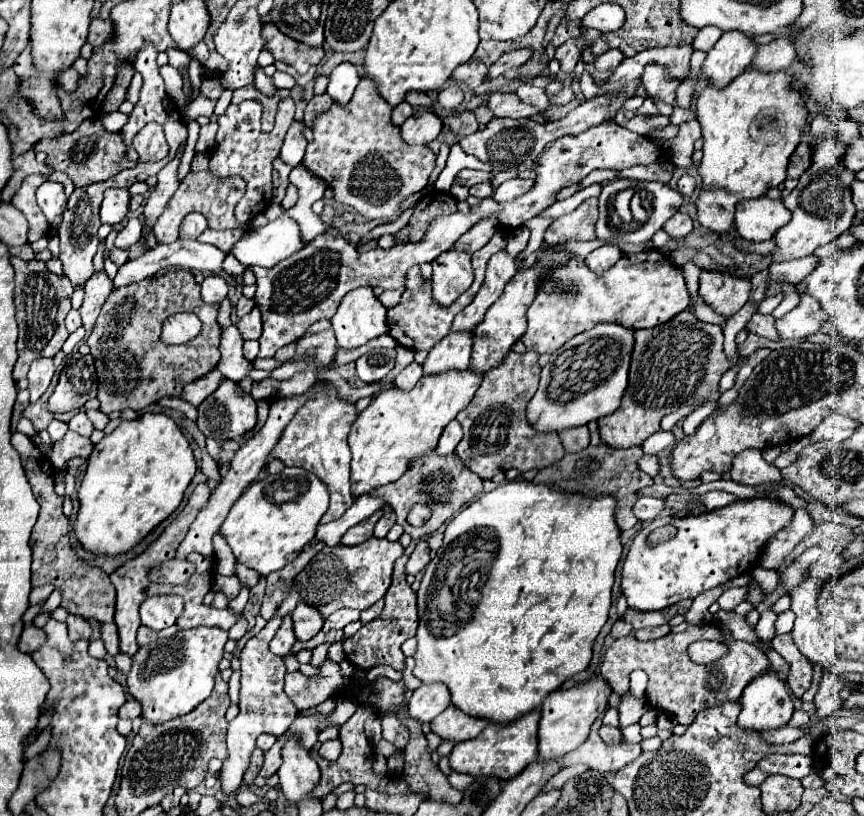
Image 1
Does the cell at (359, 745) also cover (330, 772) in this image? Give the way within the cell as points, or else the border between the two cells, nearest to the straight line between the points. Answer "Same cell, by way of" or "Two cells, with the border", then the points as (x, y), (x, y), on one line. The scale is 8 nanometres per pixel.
Same cell, by way of (347, 761)

